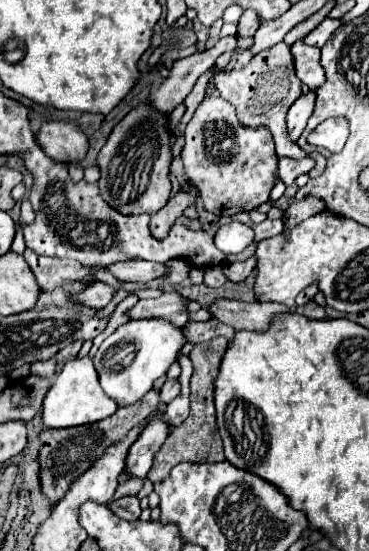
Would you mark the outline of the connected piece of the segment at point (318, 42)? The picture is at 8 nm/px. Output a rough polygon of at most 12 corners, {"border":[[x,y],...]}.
{"border":[[325,17],[303,43],[323,47],[341,19]]}

